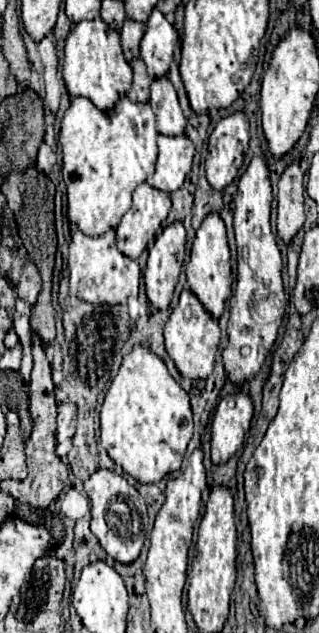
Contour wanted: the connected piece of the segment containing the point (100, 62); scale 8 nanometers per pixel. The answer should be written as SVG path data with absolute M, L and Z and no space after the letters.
M101 17L91 21L79 21L65 39L65 57L63 57L63 81L69 95L87 97L99 109L111 109L121 95L131 87L133 71L125 61L119 33L111 29Z

